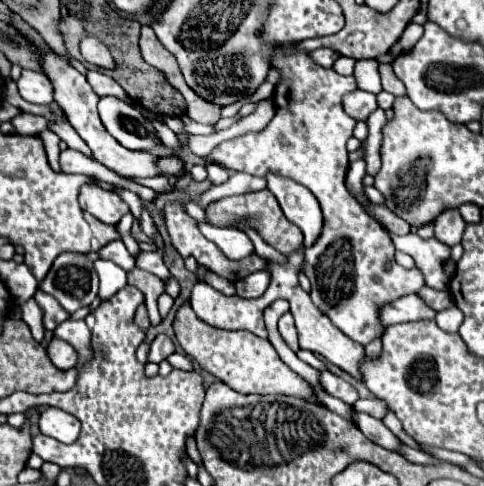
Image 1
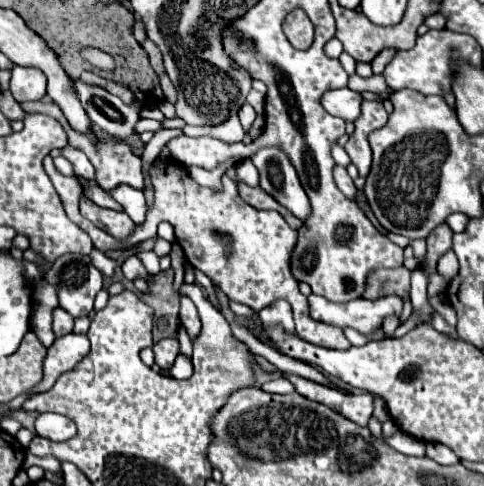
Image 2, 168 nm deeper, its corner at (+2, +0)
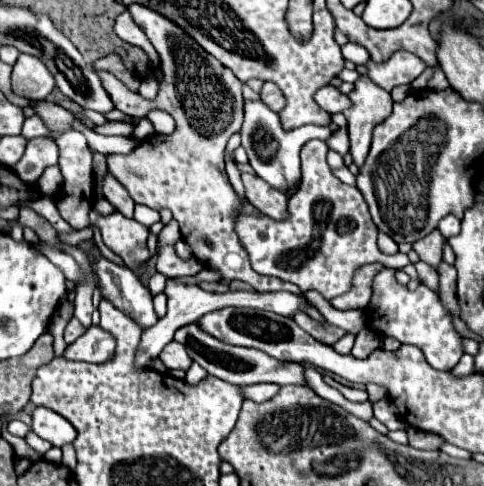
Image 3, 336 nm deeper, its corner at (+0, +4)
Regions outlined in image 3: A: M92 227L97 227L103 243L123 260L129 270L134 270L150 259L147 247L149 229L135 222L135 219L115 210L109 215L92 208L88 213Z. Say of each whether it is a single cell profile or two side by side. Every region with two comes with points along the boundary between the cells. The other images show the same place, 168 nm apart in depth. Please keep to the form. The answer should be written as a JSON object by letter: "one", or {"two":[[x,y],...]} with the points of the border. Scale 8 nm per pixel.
{"A":"one"}

